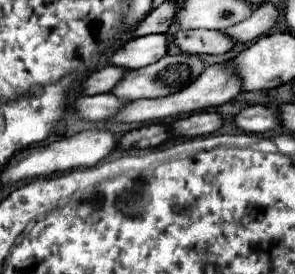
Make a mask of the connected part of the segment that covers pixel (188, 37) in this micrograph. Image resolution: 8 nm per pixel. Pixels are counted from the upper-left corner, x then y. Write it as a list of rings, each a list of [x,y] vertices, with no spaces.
[[[184,30],[174,40],[186,54],[226,54],[236,46],[236,42],[224,38],[218,30]]]

